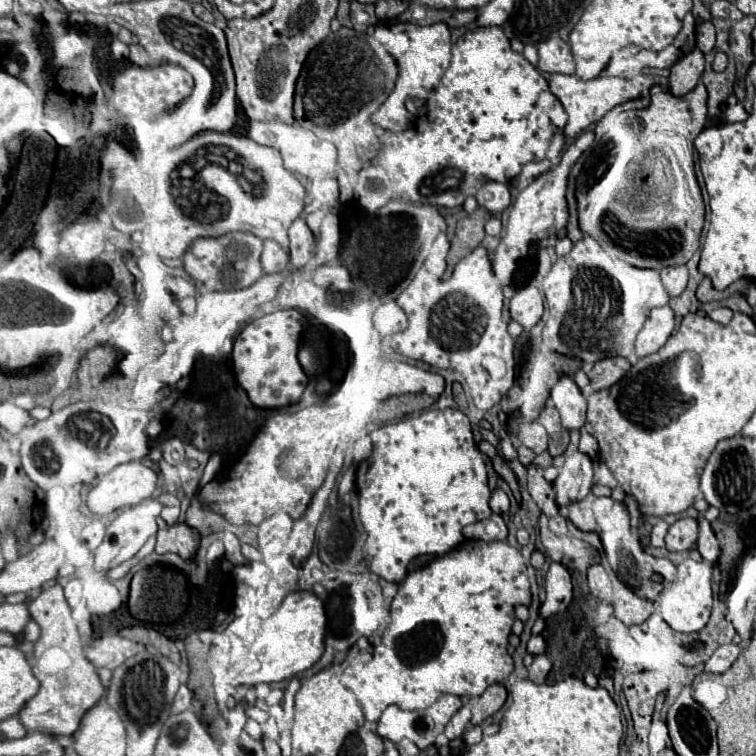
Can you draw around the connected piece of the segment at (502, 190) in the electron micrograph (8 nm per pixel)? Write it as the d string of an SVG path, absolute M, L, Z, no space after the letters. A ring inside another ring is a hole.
M499 182L483 184L479 192L475 194L475 198L479 206L487 208L489 212L503 212L511 204L511 194L509 194L507 184L499 184Z

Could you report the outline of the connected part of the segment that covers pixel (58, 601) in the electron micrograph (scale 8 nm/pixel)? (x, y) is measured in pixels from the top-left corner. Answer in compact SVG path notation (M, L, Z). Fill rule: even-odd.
M59 584L43 590L29 604L29 616L41 628L41 636L35 642L33 650L33 674L39 680L41 688L37 696L33 696L33 700L29 700L29 704L25 704L25 708L19 712L19 718L27 730L69 736L79 728L81 718L103 698L105 688L97 676L97 670L87 662L83 654L83 642Z

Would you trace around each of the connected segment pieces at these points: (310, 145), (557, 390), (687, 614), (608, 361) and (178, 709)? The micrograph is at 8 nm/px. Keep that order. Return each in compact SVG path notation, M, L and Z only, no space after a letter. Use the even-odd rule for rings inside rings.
M253 122L249 128L249 138L261 146L271 146L281 152L285 168L297 172L305 178L335 178L337 150L331 142L317 138L311 130L305 130L299 124L281 124L281 122Z
M563 376L551 390L551 400L555 408L561 414L561 424L567 430L581 430L585 424L585 412L587 402L579 390L579 386L573 382L573 378Z
M685 558L679 566L679 580L675 586L667 588L661 592L661 596L655 600L655 610L663 616L663 620L681 634L689 632L699 632L709 616L711 616L711 606L713 606L713 592L711 592L711 564L709 562L697 562L693 558Z
M615 356L615 358L603 358L599 362L593 364L593 368L589 370L589 378L591 378L591 388L593 390L603 390L613 386L617 380L623 378L623 374L631 368L629 360L623 356Z
M181 684L175 700L173 700L173 708L171 708L171 714L181 714L185 710L191 708L191 692L187 690L185 684Z

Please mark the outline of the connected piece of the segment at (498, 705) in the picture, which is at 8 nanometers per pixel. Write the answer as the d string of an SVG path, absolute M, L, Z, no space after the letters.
M493 684L489 686L473 704L473 718L471 724L481 724L485 718L493 716L503 708L507 700L507 688L503 684Z

